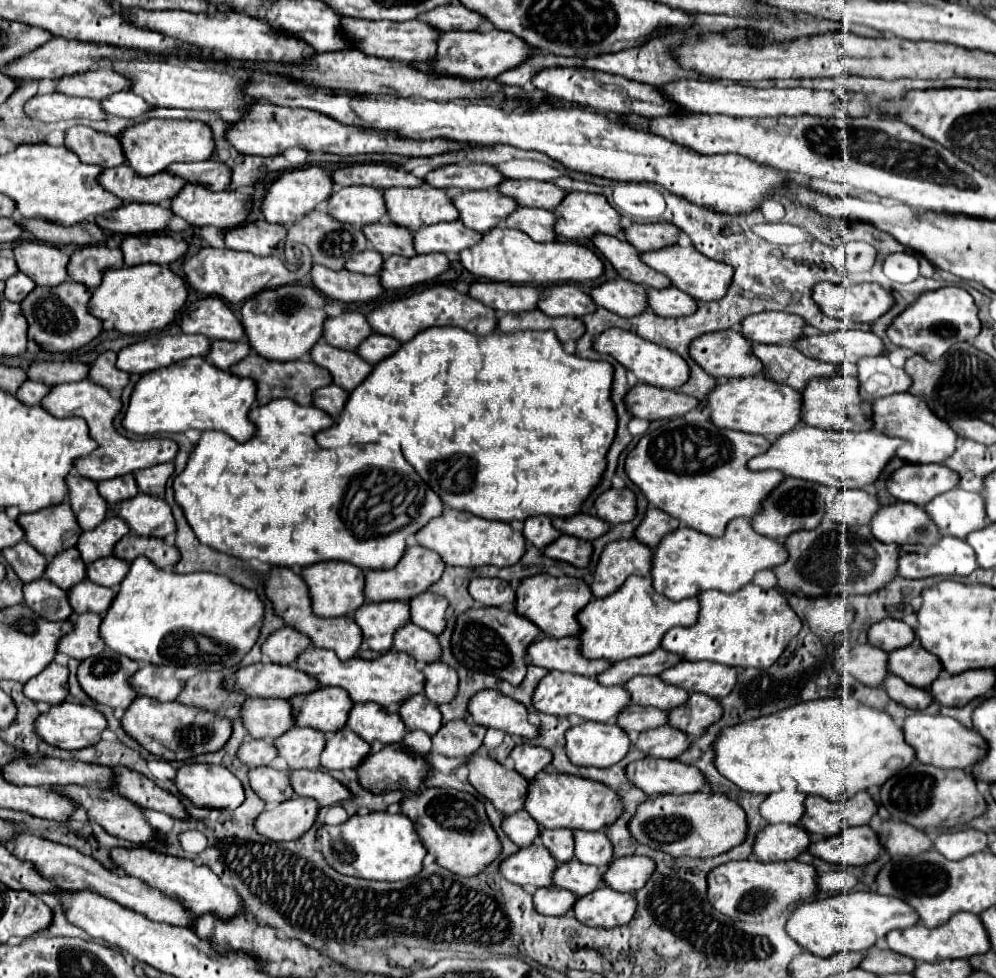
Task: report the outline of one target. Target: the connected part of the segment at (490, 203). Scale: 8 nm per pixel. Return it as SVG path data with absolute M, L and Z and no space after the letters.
M497 189L459 191L451 201L459 211L459 221L479 233L499 227L503 219L517 209L517 203L511 197L501 195Z

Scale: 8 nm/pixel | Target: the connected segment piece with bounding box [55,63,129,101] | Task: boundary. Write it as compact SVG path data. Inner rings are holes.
M99 65L97 69L79 73L79 75L67 75L57 79L55 91L71 95L71 97L89 97L89 99L105 99L111 93L129 89L129 81L121 77L119 73L111 71L111 67Z

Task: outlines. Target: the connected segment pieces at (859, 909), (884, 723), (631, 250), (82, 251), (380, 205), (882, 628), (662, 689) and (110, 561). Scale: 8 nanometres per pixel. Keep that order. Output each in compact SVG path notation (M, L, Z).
M851 891L797 905L785 923L785 931L805 951L819 957L829 957L841 951L865 951L889 931L911 927L917 921L919 915L901 899L879 895L873 891Z
M853 697L797 703L783 711L725 727L713 743L713 753L717 771L747 793L769 795L775 791L801 791L805 795L819 795L827 801L843 801L855 795L855 791L881 785L915 757L913 747L903 739L901 727L887 713L875 711Z
M593 235L591 241L601 251L601 255L613 265L619 277L645 287L669 287L669 281L661 273L647 267L639 259L639 251L635 251L635 247L631 247L627 241L617 239L613 235Z
M85 245L73 251L67 265L71 281L95 289L103 271L123 267L123 255L119 249L107 249L105 245Z
M339 187L327 199L333 219L355 225L369 225L385 215L383 193L375 187Z
M881 619L873 623L867 631L867 643L881 647L883 651L893 651L899 647L907 647L915 641L915 633L909 625L905 625L899 619Z
M635 677L629 679L623 689L631 695L631 703L643 705L643 707L657 707L663 711L669 711L681 703L687 701L689 693L681 687L667 685L659 677Z
M117 557L97 559L95 563L87 565L87 579L103 587L117 587L127 575L127 569L129 569L129 563Z

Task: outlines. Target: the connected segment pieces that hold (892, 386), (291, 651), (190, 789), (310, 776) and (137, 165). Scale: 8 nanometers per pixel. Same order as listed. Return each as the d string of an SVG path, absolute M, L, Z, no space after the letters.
M883 355L861 357L857 361L857 379L861 399L901 393L911 387L911 377L903 369L893 367Z
M281 627L277 631L273 631L265 643L261 645L261 653L277 665L293 665L293 661L297 659L297 655L301 651L305 651L311 645L307 635L301 635L299 631L291 629L291 627Z
M185 763L173 779L177 791L197 807L237 809L243 799L243 785L221 765Z
M289 771L289 783L295 795L311 797L321 807L337 805L351 797L349 789L343 787L339 781L335 781L329 773L323 771Z
M147 119L139 125L127 127L119 135L127 165L139 175L155 175L165 171L167 165L175 161L207 161L213 151L211 129L203 121L167 121L167 119Z

